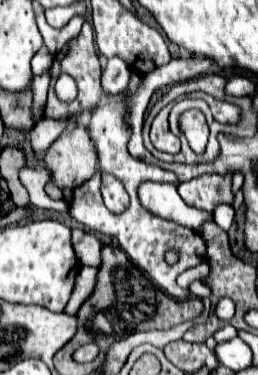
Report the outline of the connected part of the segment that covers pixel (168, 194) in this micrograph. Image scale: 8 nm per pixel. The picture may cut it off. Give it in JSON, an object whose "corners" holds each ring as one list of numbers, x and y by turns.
{"corners":[[141,182,141,186,137,188,137,194,145,210,161,218,169,218,171,222,177,222,179,226,197,230,201,222,211,220,209,212,187,206,183,198,179,196,177,188,165,182]]}

